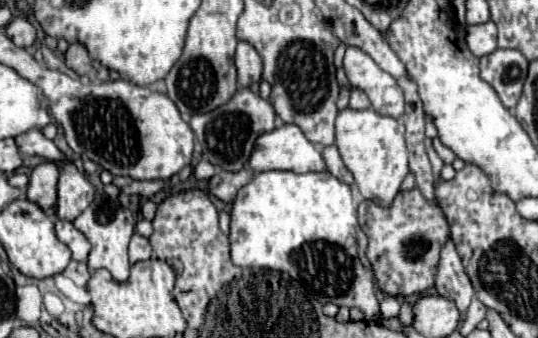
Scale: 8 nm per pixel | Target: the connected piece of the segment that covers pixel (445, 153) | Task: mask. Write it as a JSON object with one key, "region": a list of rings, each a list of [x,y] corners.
{"region":[[[433,139],[433,147],[435,147],[435,151],[439,153],[439,157],[441,157],[445,163],[453,163],[453,161],[455,161],[455,153],[453,153],[449,147],[445,147],[445,145],[441,143],[441,139]]]}

